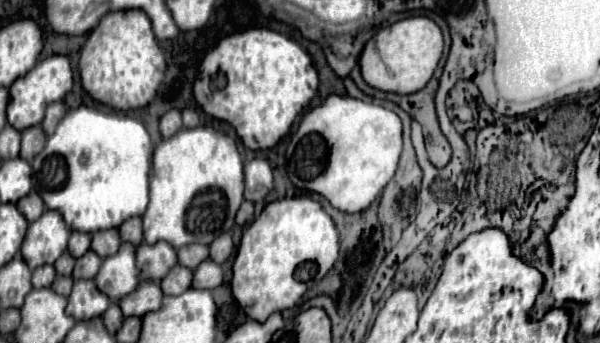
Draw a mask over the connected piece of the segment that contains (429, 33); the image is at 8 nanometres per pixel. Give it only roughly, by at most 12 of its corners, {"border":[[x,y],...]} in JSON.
{"border":[[424,16],[370,38],[360,56],[372,88],[414,94],[442,56]]}

